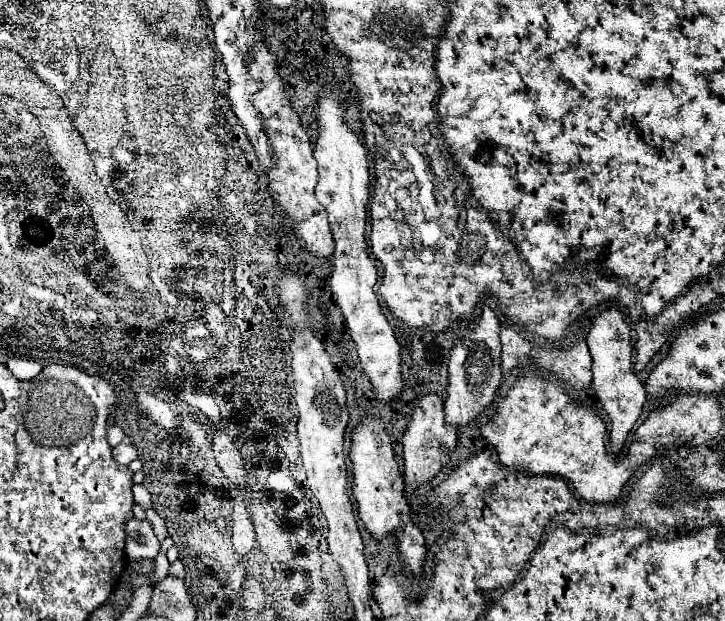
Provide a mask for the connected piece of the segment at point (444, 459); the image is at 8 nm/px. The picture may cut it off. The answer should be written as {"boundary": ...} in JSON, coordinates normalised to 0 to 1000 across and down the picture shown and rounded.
{"boundary":[[[583,634],[564,647],[567,676],[556,699],[556,741],[559,741],[559,792],[572,795],[575,783],[594,773],[622,738],[630,718],[630,689],[614,680],[611,644],[603,634]]]}

